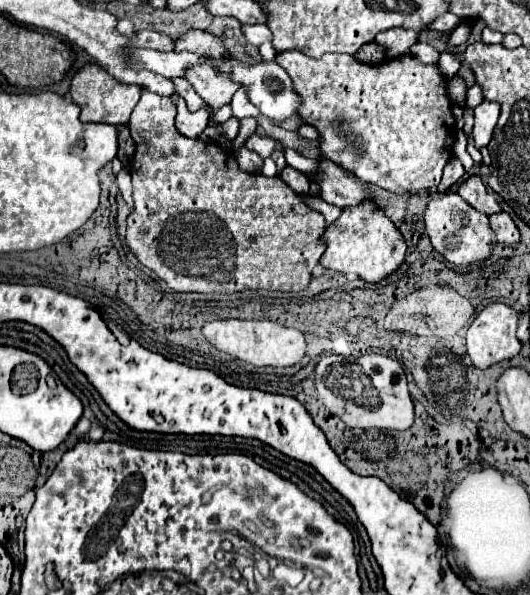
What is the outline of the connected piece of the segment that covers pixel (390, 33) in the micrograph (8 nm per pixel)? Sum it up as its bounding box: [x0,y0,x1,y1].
[376,28,418,58]

